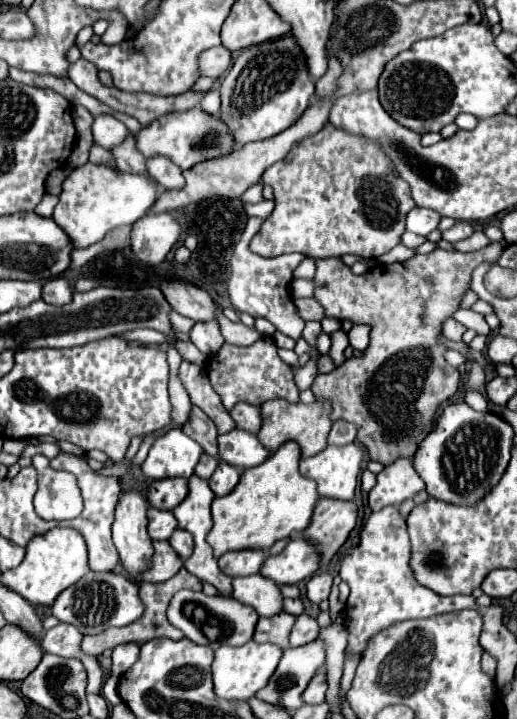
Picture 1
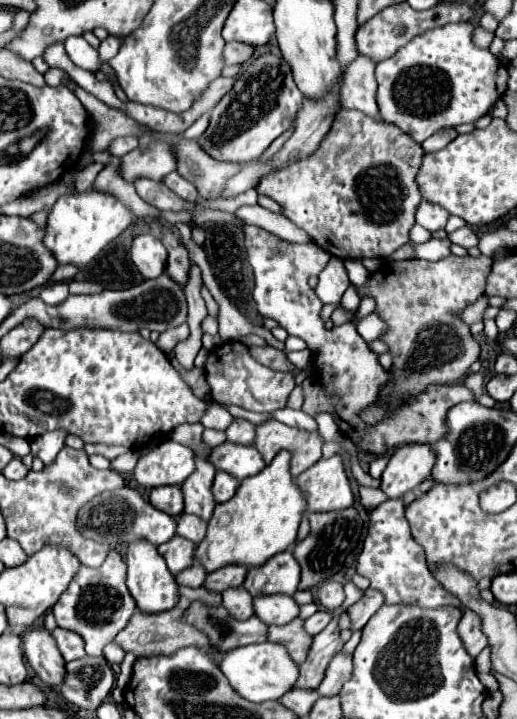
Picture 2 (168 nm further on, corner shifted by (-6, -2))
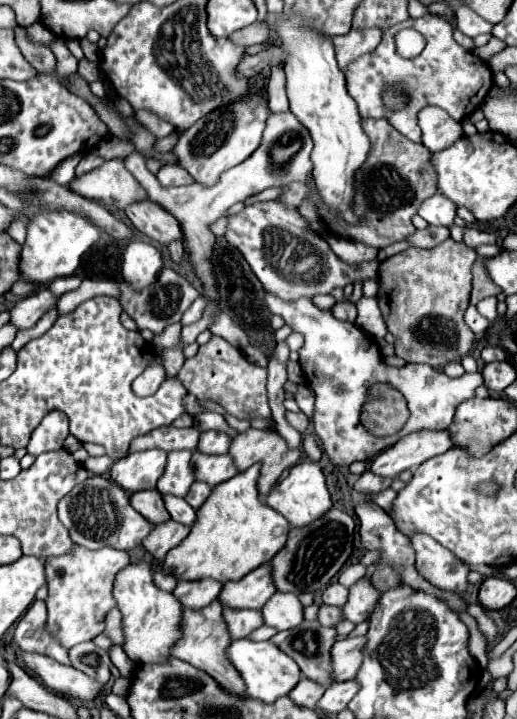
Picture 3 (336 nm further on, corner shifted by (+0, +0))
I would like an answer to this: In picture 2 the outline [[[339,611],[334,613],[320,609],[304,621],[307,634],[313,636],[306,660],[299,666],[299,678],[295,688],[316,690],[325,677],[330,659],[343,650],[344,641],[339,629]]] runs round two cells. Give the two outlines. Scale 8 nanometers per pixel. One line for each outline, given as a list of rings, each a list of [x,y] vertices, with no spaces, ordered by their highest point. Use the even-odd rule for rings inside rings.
[[[320,609],[320,611],[314,613],[314,615],[304,621],[304,626],[305,630],[307,630],[307,634],[311,636],[318,635],[320,631],[323,631],[323,629],[327,627],[327,624],[329,624],[332,617],[333,613],[324,609]]]
[[[334,612],[327,627],[313,636],[306,660],[299,666],[299,678],[295,682],[295,688],[316,690],[323,681],[330,659],[344,647],[339,629],[340,619],[340,612]]]

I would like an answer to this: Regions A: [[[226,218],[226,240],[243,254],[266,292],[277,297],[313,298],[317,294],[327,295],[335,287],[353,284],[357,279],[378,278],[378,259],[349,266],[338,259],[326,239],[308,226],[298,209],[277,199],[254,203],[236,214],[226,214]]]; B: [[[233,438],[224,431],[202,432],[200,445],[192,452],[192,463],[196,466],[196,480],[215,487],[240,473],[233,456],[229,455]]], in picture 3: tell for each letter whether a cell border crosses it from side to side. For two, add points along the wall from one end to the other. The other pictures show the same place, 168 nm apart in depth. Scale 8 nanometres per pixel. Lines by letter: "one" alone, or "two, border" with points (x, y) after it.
A: one
B: two, border (196, 450), (210, 453), (228, 453)

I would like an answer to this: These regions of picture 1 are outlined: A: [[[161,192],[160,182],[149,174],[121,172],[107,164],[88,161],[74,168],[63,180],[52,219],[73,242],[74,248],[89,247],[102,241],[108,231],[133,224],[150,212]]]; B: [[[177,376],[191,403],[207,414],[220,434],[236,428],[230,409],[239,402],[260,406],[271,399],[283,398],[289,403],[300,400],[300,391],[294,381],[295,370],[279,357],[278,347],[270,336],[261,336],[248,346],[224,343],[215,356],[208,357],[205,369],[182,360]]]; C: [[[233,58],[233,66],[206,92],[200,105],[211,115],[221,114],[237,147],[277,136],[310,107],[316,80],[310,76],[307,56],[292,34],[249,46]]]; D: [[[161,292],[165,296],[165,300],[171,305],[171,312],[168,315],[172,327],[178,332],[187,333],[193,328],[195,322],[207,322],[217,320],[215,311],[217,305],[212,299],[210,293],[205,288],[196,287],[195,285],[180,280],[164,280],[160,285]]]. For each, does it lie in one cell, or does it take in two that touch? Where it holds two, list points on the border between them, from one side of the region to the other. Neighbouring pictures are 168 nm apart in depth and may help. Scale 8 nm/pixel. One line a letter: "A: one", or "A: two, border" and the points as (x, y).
A: one
B: two, border (205, 369), (209, 383), (220, 397), (221, 402), (229, 410)
C: two, border (219, 83), (220, 98), (220, 113)
D: two, border (172, 311), (174, 310), (196, 321)

